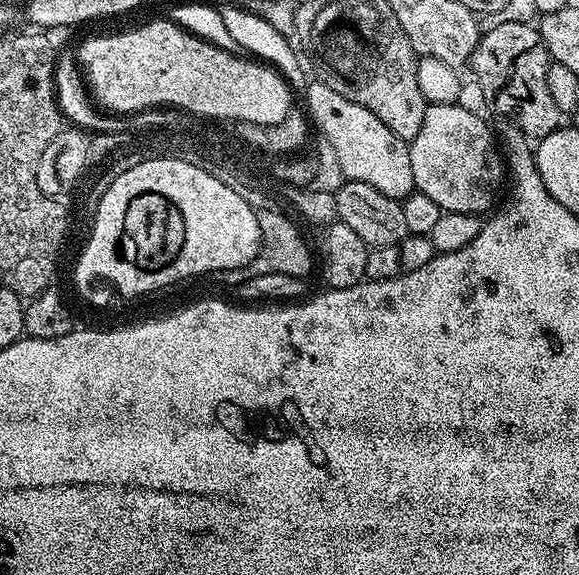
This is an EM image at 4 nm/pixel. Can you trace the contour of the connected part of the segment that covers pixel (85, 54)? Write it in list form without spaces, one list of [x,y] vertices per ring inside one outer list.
[[[169,19],[150,21],[139,29],[114,33],[111,37],[90,37],[76,49],[76,58],[92,90],[93,100],[103,110],[113,111],[118,115],[137,114],[155,107],[173,107],[193,114],[218,113],[221,117],[228,115],[231,122],[271,125],[280,123],[280,119],[284,119],[284,115],[288,115],[292,108],[290,85],[284,83],[283,78],[276,75],[270,65],[254,59],[234,61],[238,60],[235,54],[194,37]]]

